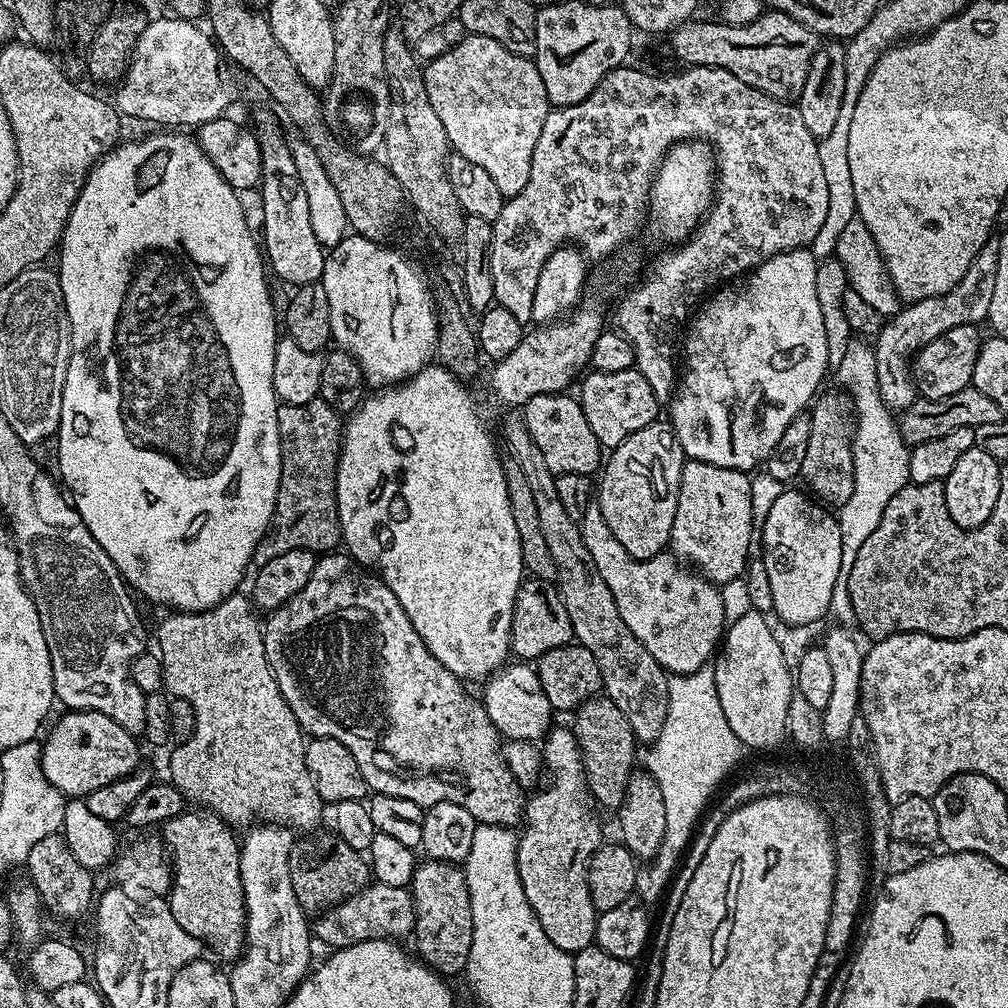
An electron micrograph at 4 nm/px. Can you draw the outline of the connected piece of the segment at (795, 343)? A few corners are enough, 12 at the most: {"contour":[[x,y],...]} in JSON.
{"contour":[[816,255],[699,305],[670,423],[751,473],[830,368]]}

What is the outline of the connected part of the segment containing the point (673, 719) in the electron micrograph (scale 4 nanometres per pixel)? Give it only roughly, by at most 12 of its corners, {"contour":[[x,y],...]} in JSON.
{"contour":[[711,667],[669,675],[646,770],[666,834],[636,873],[667,893],[700,817],[746,752]]}

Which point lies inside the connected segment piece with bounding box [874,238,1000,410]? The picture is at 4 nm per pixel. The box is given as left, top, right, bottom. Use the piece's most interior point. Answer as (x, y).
(916, 324)

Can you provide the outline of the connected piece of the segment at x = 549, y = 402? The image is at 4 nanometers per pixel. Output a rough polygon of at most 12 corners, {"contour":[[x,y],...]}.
{"contour":[[579,399],[522,405],[526,430],[553,476],[591,477],[602,449]]}

